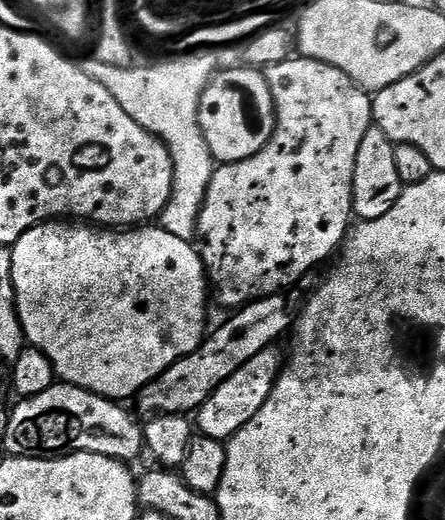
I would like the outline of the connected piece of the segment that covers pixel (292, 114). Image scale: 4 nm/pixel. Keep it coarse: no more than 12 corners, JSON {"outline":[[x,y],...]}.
{"outline":[[265,67],[274,134],[198,217],[218,302],[289,291],[345,242],[371,95]]}

